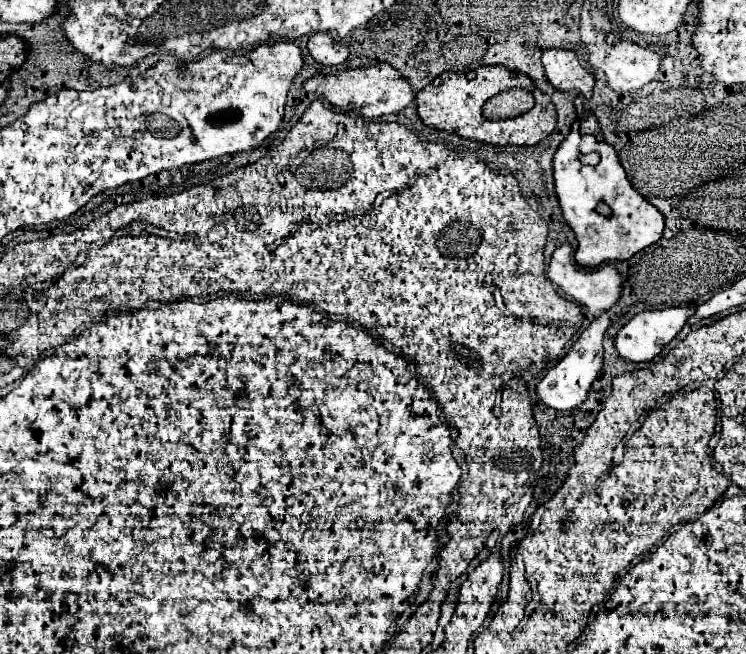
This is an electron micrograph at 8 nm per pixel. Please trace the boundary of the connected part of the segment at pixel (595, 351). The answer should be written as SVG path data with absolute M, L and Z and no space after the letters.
M604 313L592 321L592 325L580 335L580 339L572 345L572 349L566 353L566 357L548 371L548 375L538 383L538 397L552 409L558 411L570 411L582 405L588 397L588 391L592 387L592 381L598 377L604 361L604 349L602 339L606 329L610 327L610 317Z

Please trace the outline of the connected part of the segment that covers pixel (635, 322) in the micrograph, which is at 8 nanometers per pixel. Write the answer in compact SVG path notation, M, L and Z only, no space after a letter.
M666 307L662 311L644 311L638 313L636 317L632 317L620 331L616 337L616 349L618 353L634 363L642 363L642 361L652 361L656 355L660 354L664 345L668 345L686 325L688 317L692 317L694 311L688 307Z

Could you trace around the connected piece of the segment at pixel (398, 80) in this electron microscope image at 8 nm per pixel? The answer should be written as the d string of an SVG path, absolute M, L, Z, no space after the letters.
M378 63L372 67L360 67L360 69L344 69L336 75L330 75L328 79L332 79L332 77L336 81L326 83L326 93L328 93L330 101L334 105L338 105L340 109L352 111L366 119L376 119L376 117L388 115L392 111L390 107L408 107L416 99L416 93L412 91L412 87L404 79L404 75L388 63Z

